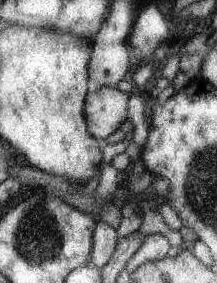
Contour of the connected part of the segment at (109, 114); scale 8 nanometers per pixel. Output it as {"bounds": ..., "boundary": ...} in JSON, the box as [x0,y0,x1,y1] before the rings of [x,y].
{"bounds":[85,86,129,141],"boundary":[[[113,86],[100,87],[88,93],[85,111],[90,130],[103,141],[129,119],[129,93]]]}

